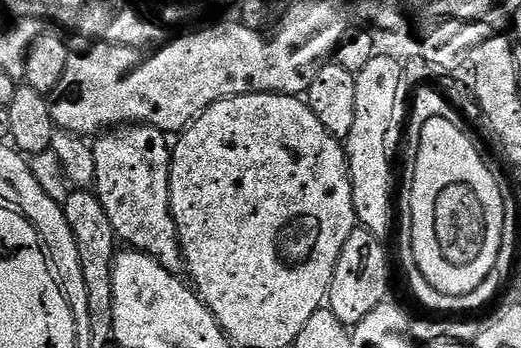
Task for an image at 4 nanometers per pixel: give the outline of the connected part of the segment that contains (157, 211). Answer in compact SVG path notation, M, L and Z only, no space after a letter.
M134 124L104 132L96 141L99 142L93 145L93 192L101 207L105 207L105 215L109 215L116 238L127 244L124 246L149 255L173 276L182 278L185 273L183 248L171 214L172 146L168 134L151 125Z

